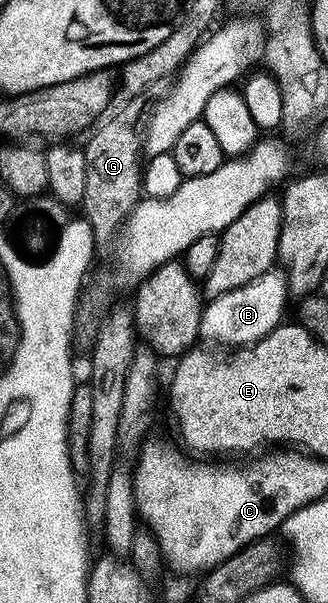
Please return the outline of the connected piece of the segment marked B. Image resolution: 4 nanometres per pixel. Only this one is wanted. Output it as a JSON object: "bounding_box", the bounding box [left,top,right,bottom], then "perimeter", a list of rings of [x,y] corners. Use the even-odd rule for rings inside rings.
{"bounding_box":[200,269,290,348],"perimeter":[[[279,269],[268,270],[258,280],[250,280],[250,284],[242,284],[242,288],[234,288],[234,292],[215,295],[205,305],[200,325],[200,338],[220,348],[250,346],[285,321],[284,305],[290,299],[288,278],[280,275]]]}

